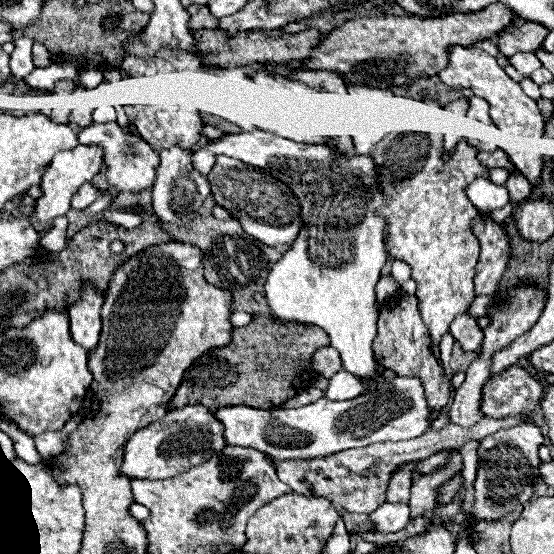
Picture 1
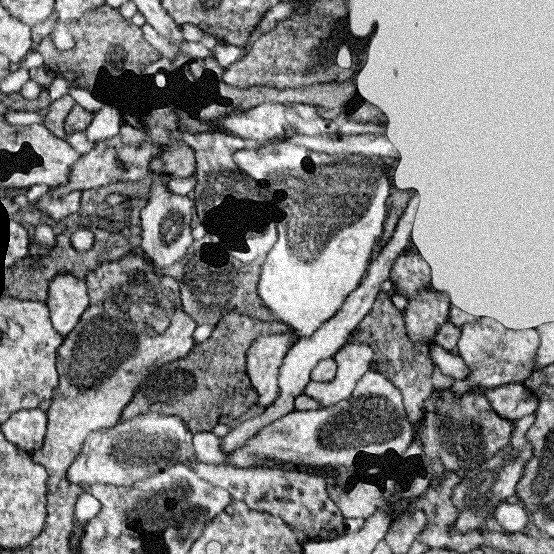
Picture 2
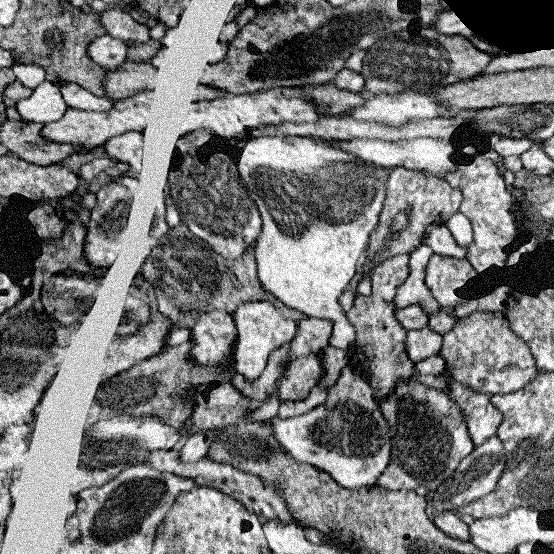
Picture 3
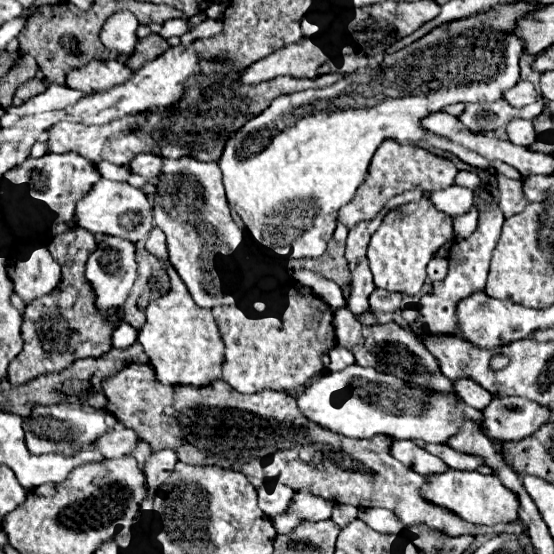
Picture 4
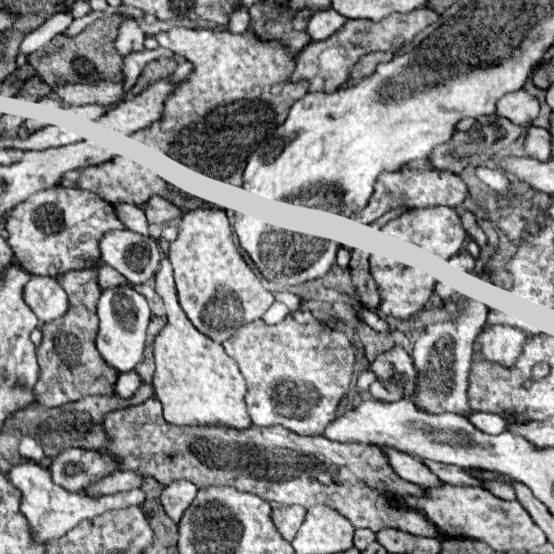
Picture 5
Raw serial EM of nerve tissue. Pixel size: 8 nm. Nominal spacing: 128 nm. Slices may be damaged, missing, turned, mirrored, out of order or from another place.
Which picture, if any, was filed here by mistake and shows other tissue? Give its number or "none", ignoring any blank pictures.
none

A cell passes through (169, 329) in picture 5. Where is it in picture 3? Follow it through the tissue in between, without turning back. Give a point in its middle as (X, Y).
(214, 339)

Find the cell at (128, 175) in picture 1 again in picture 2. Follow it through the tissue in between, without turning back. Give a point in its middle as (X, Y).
(79, 141)

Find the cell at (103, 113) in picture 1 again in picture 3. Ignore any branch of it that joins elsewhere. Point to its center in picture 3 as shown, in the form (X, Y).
(47, 105)

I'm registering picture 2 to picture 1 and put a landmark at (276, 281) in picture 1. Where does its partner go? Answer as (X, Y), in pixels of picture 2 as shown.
(255, 290)

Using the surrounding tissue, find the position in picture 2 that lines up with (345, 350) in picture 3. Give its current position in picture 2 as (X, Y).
(364, 343)

